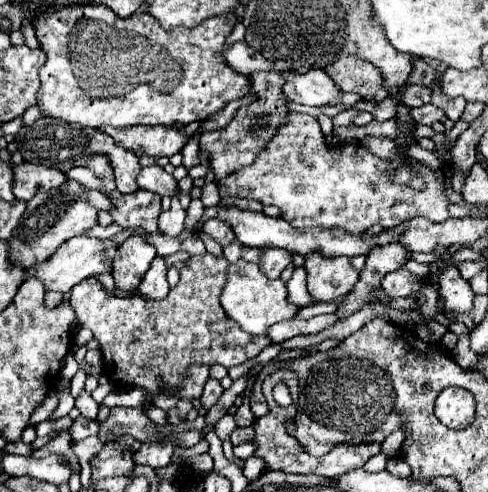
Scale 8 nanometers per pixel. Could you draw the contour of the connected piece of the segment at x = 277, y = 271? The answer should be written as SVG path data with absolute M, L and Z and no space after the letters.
M264 248L260 250L260 272L270 278L270 280L278 280L282 270L288 266L290 262L290 252L286 250L280 250L280 248Z

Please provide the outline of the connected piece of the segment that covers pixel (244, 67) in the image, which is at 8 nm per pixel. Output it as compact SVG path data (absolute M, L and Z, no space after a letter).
M238 42L230 48L224 48L224 58L236 72L244 76L250 76L252 72L258 72L258 70L272 72L272 64L264 60L258 52L254 52L246 42Z

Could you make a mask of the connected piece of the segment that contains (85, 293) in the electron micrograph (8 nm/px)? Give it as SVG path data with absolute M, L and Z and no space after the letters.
M212 254L196 256L188 260L188 266L180 270L180 284L168 292L164 300L146 300L136 296L110 296L102 290L102 284L96 278L86 278L70 290L70 304L76 312L76 318L84 328L94 332L94 338L100 340L100 350L104 354L104 364L112 368L115 383L139 387L152 398L168 388L172 392L180 390L182 378L186 376L188 366L192 364L222 364L232 368L250 358L256 358L266 346L272 344L268 336L250 336L236 322L232 322L224 308L220 306L220 294L226 284L226 272L230 262L226 258L214 258Z

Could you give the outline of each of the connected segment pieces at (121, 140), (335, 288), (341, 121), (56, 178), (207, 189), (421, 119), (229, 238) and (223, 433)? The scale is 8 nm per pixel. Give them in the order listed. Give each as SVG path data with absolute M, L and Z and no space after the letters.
M104 126L102 130L110 134L116 144L136 152L138 156L172 156L180 152L188 140L182 136L182 128L176 126L132 126L124 130Z
M317 252L305 256L308 272L308 292L314 302L334 302L346 296L358 282L358 270L350 266L350 258L324 258Z
M351 108L339 113L334 119L333 123L335 127L350 126L353 123L353 119L359 113L355 108Z
M30 162L14 166L14 174L16 174L14 194L18 200L24 202L32 200L40 190L52 190L66 182L66 176L60 170L44 168L40 164L30 164Z
M206 182L202 188L202 194L200 198L205 208L218 204L221 197L217 184L214 182Z
M426 104L426 106L422 106L422 108L412 108L410 114L414 116L414 120L416 120L418 124L428 124L428 126L434 124L434 122L438 122L438 120L442 120L442 118L446 116L442 108L436 108L436 106L432 106L432 104Z
M210 218L204 228L202 228L204 234L208 234L210 238L214 238L220 246L228 246L234 242L234 234L232 230L228 230L228 226L224 226L224 222L216 222L216 218Z
M226 414L218 424L216 424L216 434L222 441L230 440L230 435L238 428L236 420L232 414Z

